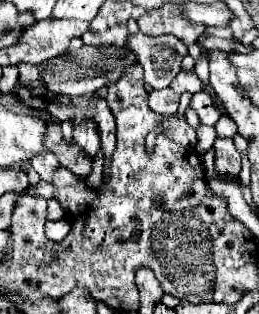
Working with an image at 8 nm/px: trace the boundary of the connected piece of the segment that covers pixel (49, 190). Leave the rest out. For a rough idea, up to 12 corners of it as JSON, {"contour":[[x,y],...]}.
{"contour":[[47,182],[31,184],[25,194],[53,198],[53,186]]}

